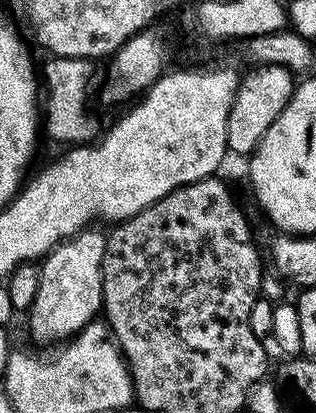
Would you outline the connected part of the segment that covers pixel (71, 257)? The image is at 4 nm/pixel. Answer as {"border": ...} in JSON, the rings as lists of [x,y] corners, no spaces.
{"border":[[[86,230],[69,240],[64,240],[40,261],[39,294],[27,310],[29,332],[41,344],[57,346],[74,337],[77,333],[98,319],[103,305],[103,254],[106,233]]]}

